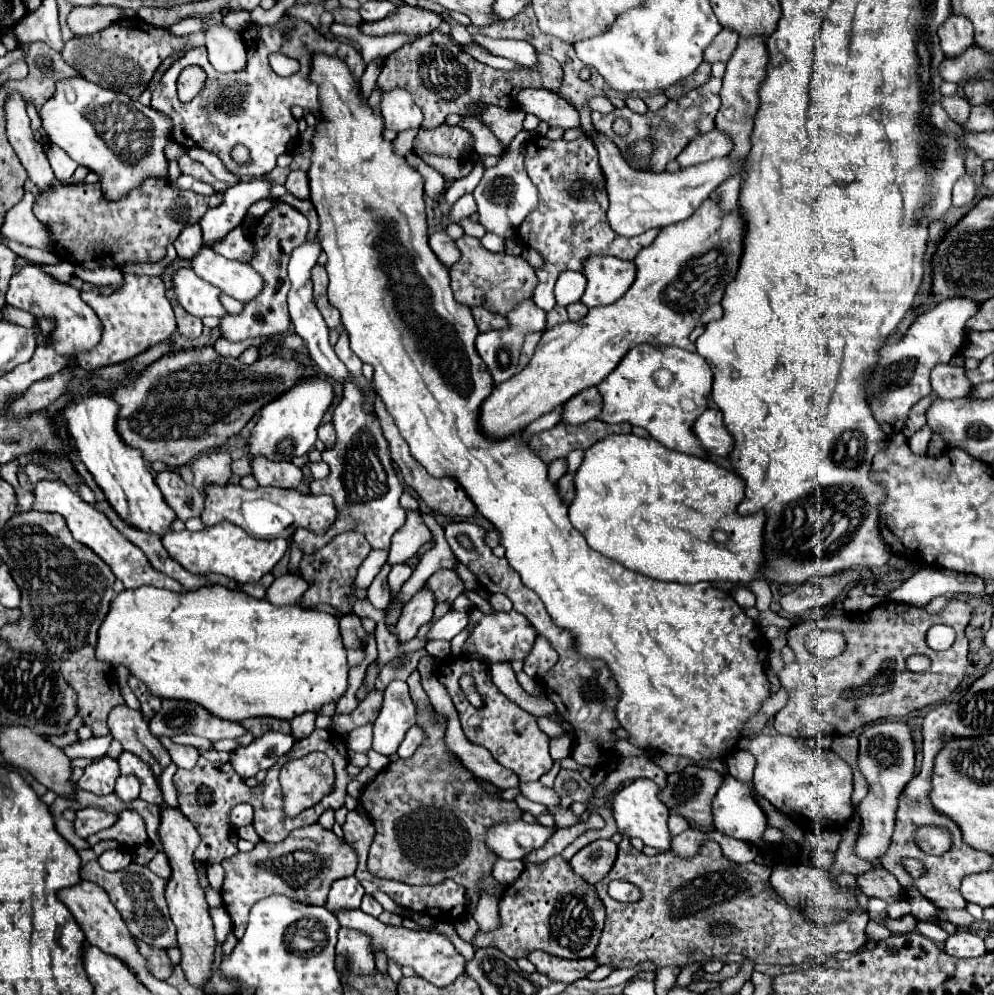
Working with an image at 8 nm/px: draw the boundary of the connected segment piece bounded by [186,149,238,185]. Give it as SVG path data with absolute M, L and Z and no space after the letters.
M186 149L186 155L192 157L194 161L198 161L198 163L202 163L216 179L228 181L228 183L232 183L232 185L238 183L238 179L234 179L232 173L228 173L228 171L224 169L224 165L218 161L218 157L212 155L210 151L206 151L206 149Z

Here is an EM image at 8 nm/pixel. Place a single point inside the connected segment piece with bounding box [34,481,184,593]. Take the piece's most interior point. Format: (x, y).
(91, 527)

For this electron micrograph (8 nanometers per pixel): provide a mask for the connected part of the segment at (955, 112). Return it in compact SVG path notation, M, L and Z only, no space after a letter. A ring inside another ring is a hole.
M954 95L954 97L942 97L942 107L948 113L948 117L956 123L964 123L970 115L970 103L966 103L964 97Z

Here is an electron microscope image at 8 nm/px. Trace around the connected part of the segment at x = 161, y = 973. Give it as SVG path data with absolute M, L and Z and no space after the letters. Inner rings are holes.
M146 949L146 961L148 961L148 969L152 971L152 975L156 979L168 979L174 971L174 963L168 959L168 953L164 949Z

